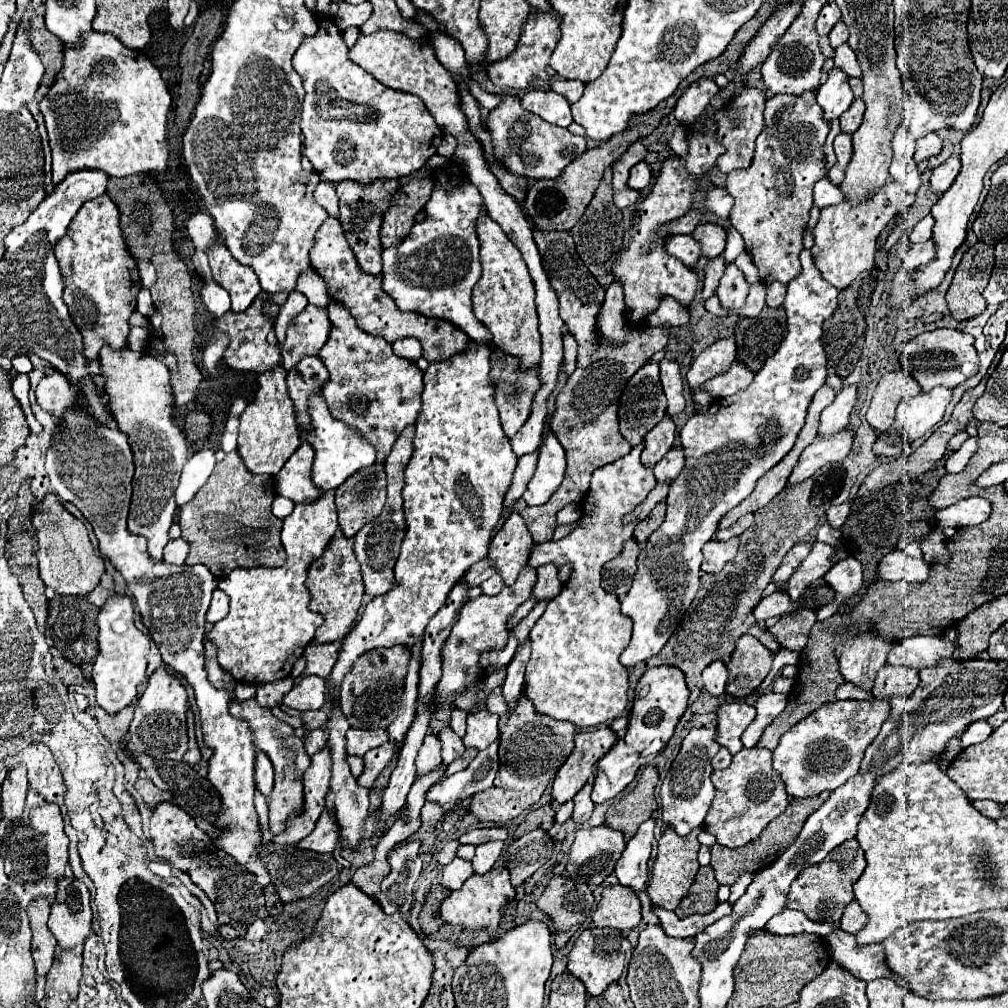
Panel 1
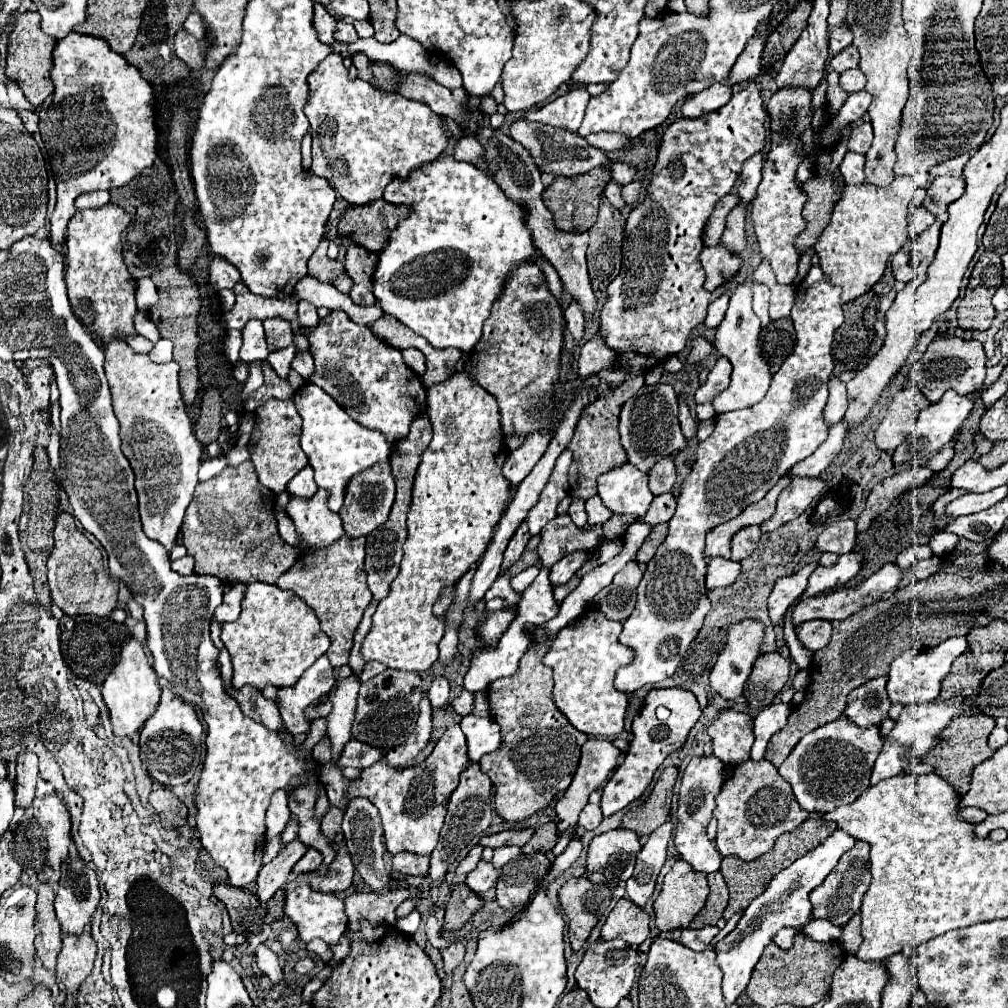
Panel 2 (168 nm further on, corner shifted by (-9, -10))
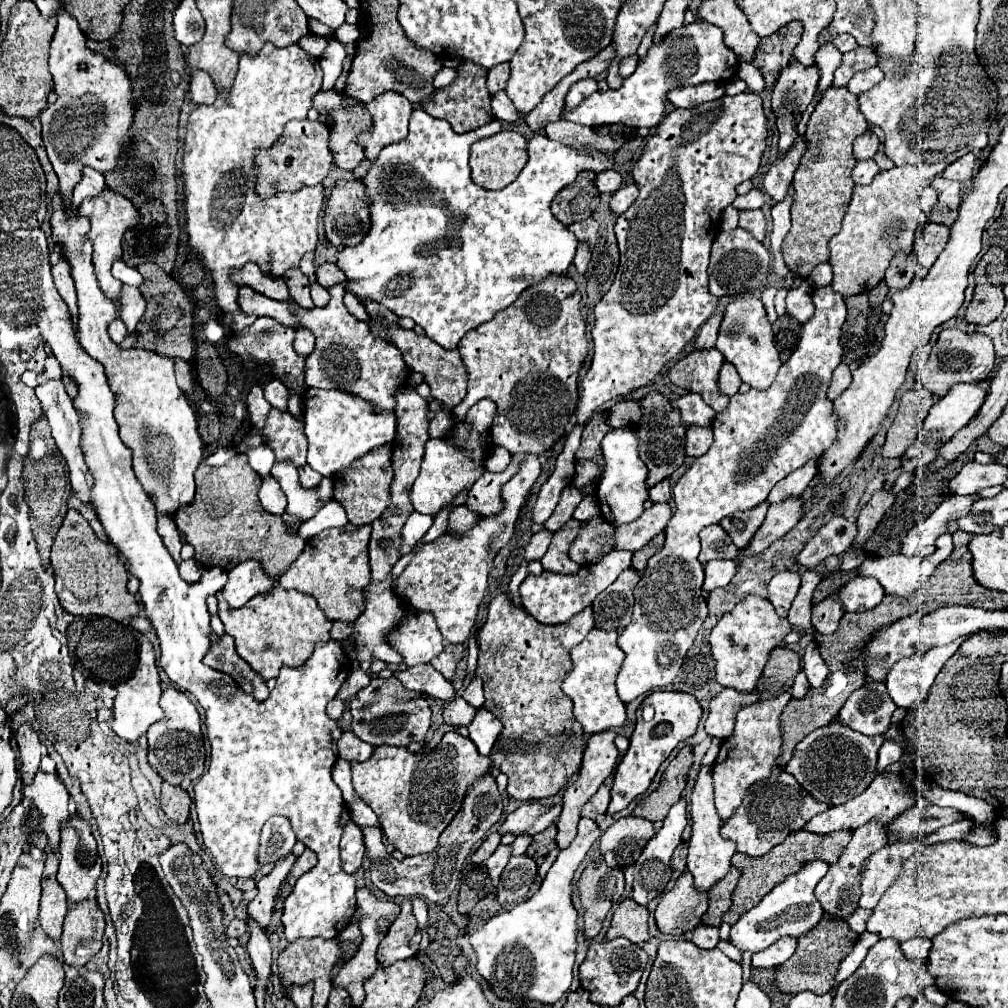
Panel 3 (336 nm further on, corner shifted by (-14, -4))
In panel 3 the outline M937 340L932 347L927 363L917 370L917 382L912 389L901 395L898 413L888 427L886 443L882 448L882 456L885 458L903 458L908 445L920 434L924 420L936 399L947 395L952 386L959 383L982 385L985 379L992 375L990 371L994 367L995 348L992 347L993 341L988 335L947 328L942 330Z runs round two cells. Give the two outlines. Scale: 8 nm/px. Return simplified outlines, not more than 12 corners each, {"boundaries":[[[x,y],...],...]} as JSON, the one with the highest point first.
{"boundaries":[[[947,328],[917,382],[936,399],[991,377],[988,335]],[[918,382],[901,396],[885,458],[903,458],[936,402]]]}

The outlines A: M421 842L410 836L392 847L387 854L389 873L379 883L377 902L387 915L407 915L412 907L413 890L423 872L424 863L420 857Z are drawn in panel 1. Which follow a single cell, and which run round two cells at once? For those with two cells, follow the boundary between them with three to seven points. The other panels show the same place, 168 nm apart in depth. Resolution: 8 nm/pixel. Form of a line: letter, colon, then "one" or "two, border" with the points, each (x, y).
A: one

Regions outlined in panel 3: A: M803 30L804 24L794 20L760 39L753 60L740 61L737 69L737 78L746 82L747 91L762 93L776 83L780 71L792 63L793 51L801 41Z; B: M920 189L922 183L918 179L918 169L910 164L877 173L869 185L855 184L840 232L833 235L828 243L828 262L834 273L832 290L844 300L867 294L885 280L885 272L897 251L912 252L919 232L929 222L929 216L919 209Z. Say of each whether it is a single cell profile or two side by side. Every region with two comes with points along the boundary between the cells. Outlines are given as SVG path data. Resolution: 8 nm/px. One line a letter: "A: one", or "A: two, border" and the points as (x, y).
A: two, border (753, 59), (753, 63), (760, 70), (767, 86)
B: one

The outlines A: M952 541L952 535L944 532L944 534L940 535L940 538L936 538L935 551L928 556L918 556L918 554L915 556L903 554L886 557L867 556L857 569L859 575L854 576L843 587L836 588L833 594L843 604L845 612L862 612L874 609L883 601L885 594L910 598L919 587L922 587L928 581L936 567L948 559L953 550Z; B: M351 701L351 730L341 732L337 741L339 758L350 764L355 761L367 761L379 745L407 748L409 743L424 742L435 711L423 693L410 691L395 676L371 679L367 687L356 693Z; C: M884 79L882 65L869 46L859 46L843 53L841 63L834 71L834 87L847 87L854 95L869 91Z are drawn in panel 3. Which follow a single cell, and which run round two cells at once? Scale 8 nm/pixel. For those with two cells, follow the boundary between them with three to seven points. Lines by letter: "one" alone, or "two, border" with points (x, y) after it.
A: two, border (858, 575), (874, 577), (880, 583), (885, 593)
B: two, border (350, 730), (362, 740), (369, 742), (375, 747)
C: two, border (878, 64), (858, 71), (848, 81), (847, 86)

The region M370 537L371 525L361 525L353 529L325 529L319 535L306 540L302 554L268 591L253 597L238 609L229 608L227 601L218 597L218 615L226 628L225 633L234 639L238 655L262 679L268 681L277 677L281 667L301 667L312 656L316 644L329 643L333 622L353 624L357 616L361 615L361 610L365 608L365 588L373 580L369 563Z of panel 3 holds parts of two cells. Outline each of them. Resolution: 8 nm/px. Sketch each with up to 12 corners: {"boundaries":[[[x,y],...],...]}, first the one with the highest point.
{"boundaries":[[[371,525],[321,531],[277,585],[353,624],[373,580]],[[276,584],[238,609],[217,600],[236,652],[266,681],[301,667],[333,622]]]}

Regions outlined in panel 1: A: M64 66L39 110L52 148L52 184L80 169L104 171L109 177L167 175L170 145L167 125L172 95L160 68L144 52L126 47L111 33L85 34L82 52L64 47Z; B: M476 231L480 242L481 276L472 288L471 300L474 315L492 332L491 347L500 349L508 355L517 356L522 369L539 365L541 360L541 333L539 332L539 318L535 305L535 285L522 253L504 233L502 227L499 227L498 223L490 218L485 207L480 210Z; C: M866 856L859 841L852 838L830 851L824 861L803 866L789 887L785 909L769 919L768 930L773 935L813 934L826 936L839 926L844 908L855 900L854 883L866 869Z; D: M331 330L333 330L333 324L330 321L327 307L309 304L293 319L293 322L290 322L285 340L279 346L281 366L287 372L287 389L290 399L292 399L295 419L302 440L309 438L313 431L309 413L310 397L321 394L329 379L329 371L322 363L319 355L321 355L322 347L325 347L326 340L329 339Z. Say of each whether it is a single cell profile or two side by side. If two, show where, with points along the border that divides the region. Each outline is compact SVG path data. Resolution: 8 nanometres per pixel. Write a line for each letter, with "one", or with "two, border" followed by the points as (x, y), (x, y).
A: one
B: one
C: two, border (785, 908), (799, 910), (812, 920), (827, 922), (833, 926)
D: two, border (318, 357), (307, 355), (286, 371)

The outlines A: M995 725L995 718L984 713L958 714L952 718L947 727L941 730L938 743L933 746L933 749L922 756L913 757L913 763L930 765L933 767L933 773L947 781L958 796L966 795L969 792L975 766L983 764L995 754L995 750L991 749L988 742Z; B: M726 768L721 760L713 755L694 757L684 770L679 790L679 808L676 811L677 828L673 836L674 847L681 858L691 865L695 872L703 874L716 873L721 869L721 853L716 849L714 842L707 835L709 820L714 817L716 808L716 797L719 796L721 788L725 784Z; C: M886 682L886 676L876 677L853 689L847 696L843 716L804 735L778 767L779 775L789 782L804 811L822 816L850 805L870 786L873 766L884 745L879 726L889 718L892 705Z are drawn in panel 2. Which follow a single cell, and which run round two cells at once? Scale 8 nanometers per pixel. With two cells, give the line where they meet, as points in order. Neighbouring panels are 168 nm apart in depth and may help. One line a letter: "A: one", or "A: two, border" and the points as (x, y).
A: one
B: one
C: two, border (843, 716), (860, 727), (878, 726)

